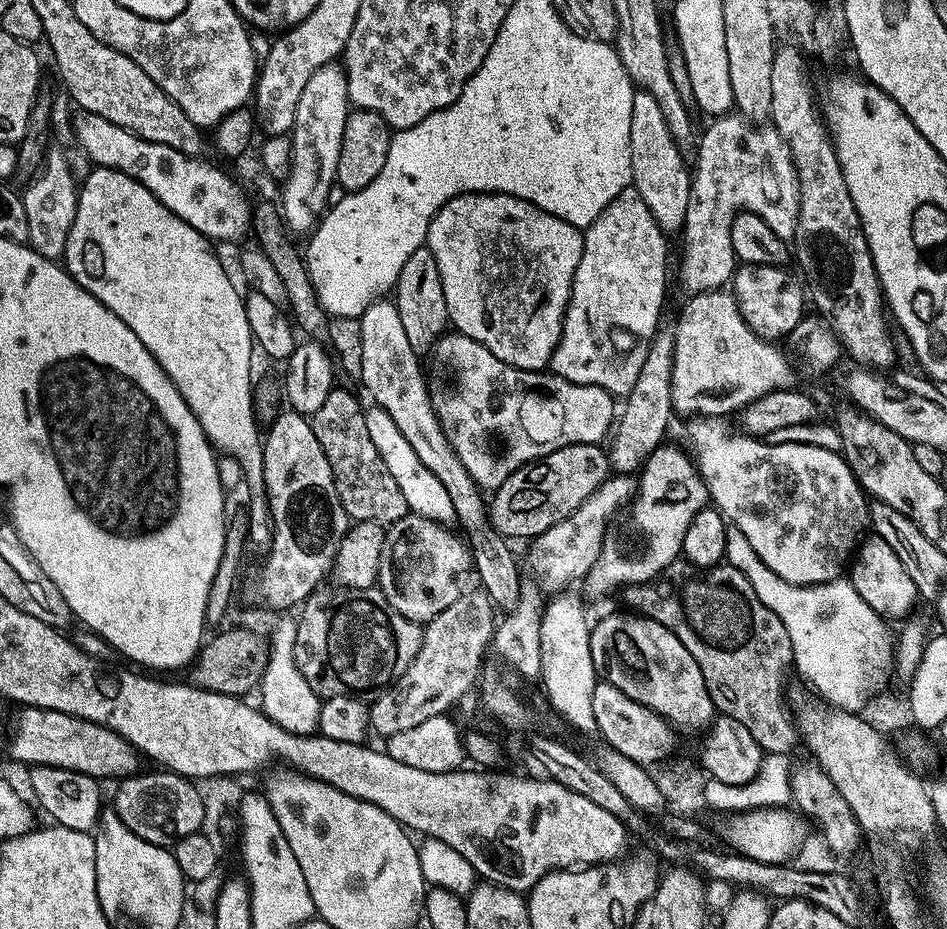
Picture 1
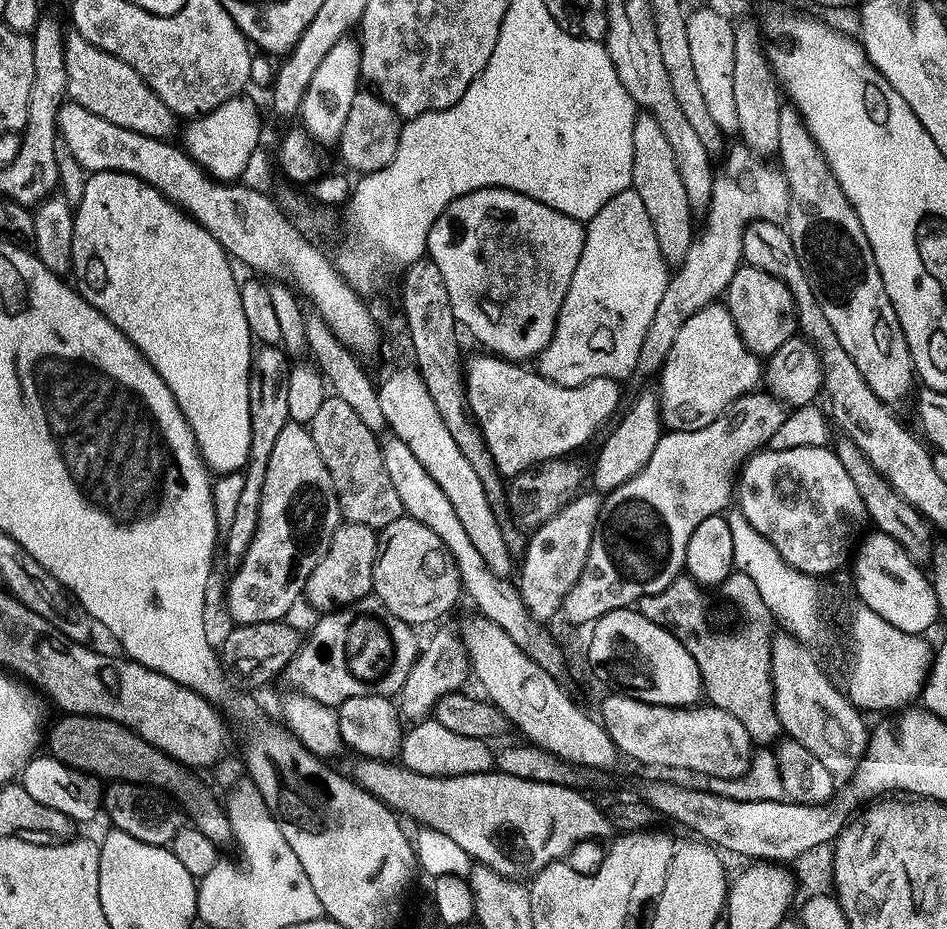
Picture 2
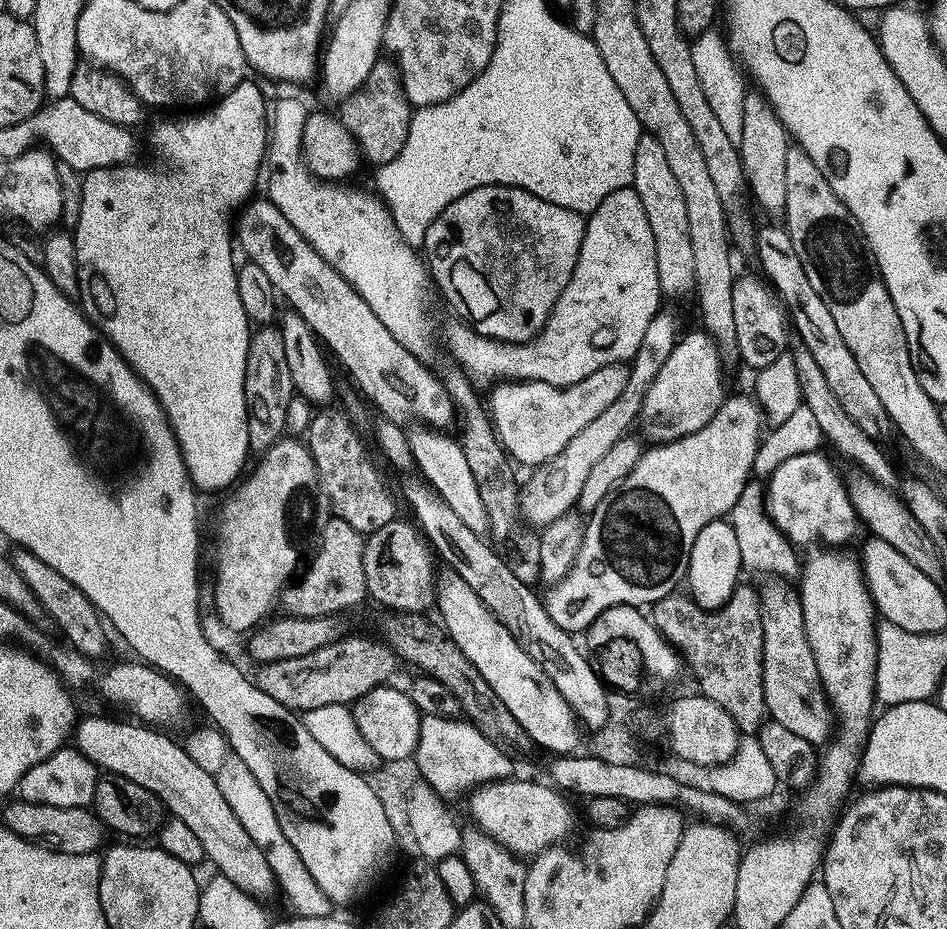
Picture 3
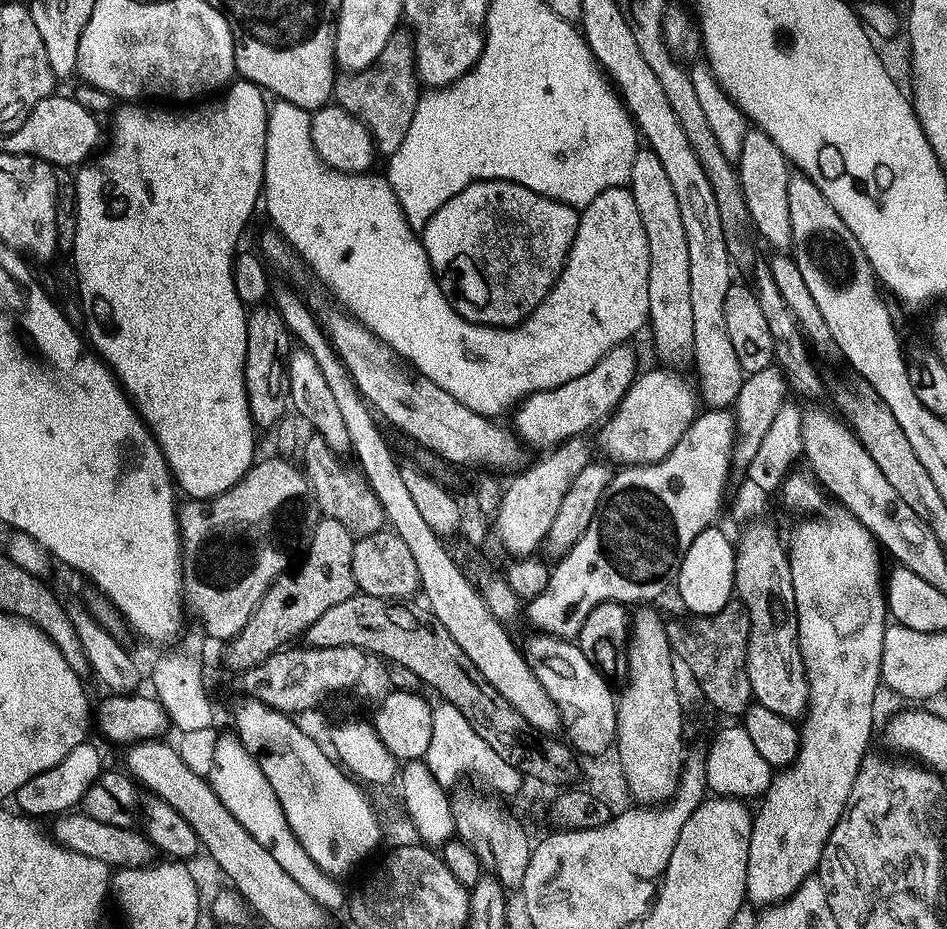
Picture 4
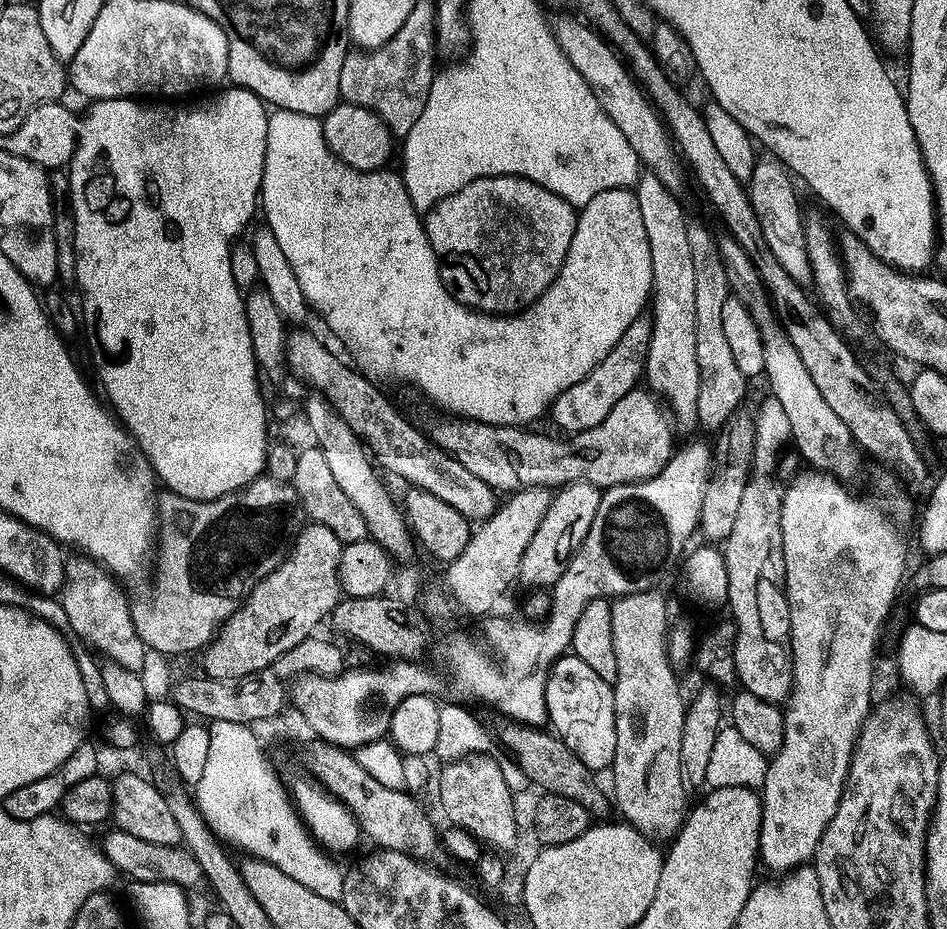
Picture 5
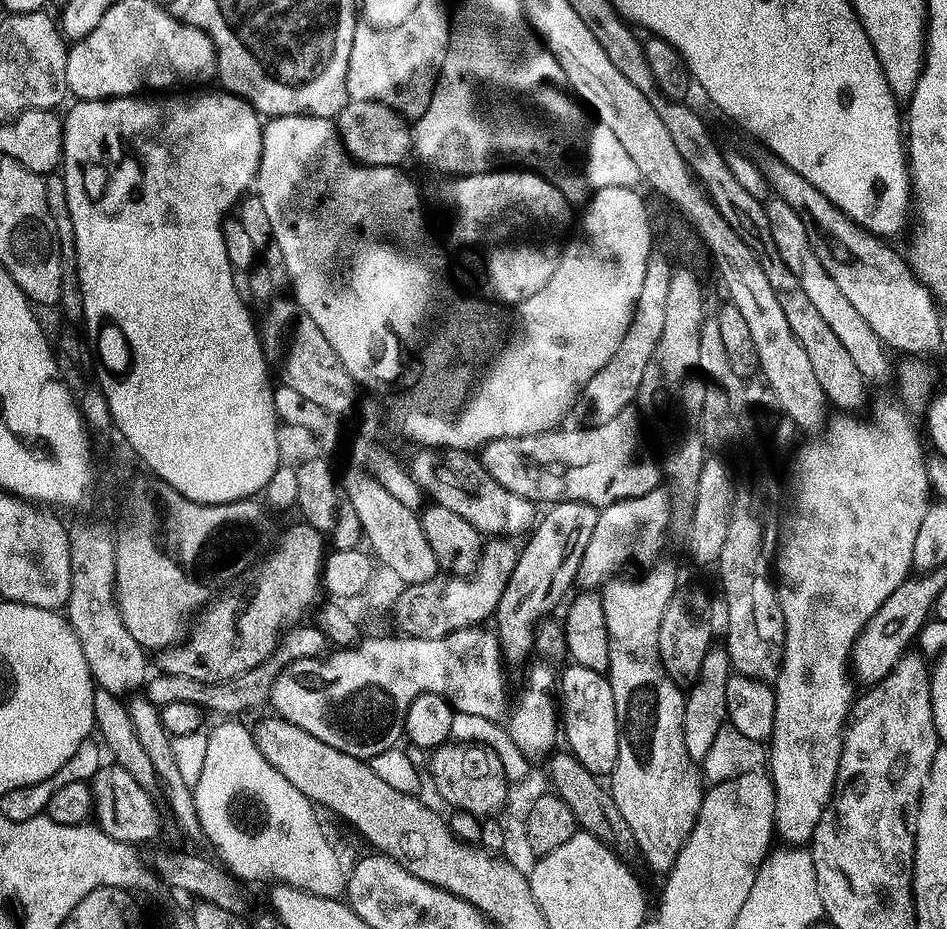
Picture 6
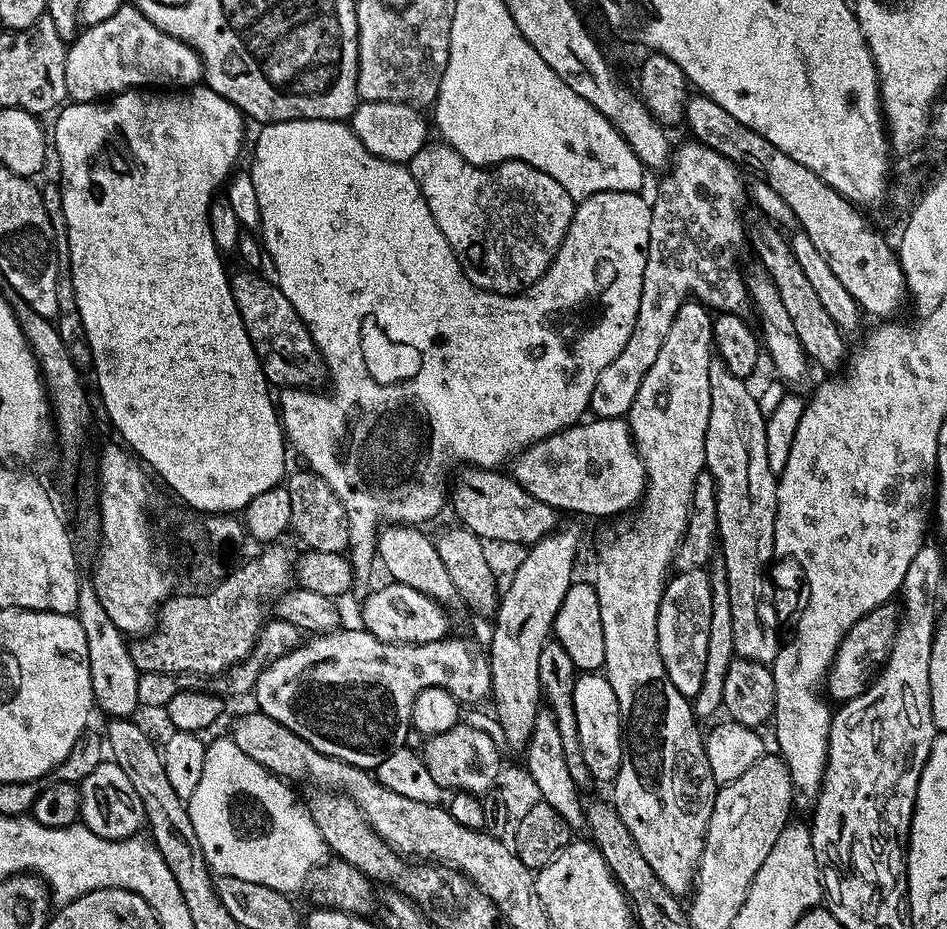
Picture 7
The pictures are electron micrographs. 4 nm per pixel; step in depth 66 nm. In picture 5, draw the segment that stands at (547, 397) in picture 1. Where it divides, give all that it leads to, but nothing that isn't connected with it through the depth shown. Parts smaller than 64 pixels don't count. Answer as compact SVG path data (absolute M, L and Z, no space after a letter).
M641 314L637 320L630 322L626 334L622 334L622 338L618 338L618 342L614 342L614 350L610 350L610 354L606 354L606 358L602 358L602 362L598 362L598 366L594 366L594 370L590 370L590 374L586 374L586 378L582 378L582 382L574 382L574 386L570 386L562 394L558 394L558 398L550 405L550 417L552 416L553 422L562 431L568 432L564 434L585 432L598 426L598 422L602 422L606 418L606 414L610 414L610 410L614 410L614 406L618 406L618 402L622 402L622 398L626 398L626 394L630 394L636 389L644 376L648 343L651 337L652 321L647 315Z

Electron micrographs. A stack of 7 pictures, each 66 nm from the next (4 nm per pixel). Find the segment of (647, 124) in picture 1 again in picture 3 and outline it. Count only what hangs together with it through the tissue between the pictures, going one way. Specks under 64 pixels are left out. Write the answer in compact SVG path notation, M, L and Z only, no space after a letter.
M647 134L637 135L634 150L634 174L631 188L642 198L642 210L650 222L654 233L654 262L658 262L658 282L665 297L680 296L683 292L693 291L694 246L690 246L690 225L686 218L686 202L682 190L666 163L666 153L658 143L658 138Z

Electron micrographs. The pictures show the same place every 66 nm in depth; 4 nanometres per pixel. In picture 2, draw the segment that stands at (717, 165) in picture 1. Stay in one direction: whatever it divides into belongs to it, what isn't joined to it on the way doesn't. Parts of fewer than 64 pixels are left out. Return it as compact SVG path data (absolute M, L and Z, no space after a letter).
M741 142L728 152L721 166L717 167L712 179L712 201L708 203L704 225L699 225L698 231L693 235L692 244L686 250L684 263L679 265L671 273L666 290L658 301L658 310L654 310L654 322L650 322L650 330L646 330L646 338L642 338L642 350L638 350L638 362L636 363L635 375L652 376L657 375L658 369L664 365L664 359L670 354L670 346L674 346L674 338L678 330L690 314L697 312L706 304L719 301L725 295L730 286L730 278L742 267L740 254L740 239L746 225L752 220L769 220L775 224L787 221L788 218L788 187L783 171L775 163L767 164L763 155L754 153Z

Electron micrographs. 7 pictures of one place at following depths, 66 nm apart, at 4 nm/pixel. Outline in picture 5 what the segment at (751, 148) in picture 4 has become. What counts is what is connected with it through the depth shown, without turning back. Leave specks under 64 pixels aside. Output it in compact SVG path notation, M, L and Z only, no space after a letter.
M774 158L767 159L759 159L751 172L746 184L748 198L758 217L758 224L762 226L763 238L770 252L778 259L778 264L786 270L786 274L806 288L811 285L812 268L805 248L804 214L800 210L796 192L792 188L794 182L787 168Z

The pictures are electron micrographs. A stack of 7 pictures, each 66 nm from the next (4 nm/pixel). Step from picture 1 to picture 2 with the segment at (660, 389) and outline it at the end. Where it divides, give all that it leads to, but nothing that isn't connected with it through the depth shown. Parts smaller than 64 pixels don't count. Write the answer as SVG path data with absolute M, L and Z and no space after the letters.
M655 391L638 393L636 401L626 408L623 409L624 417L622 412L615 421L616 429L605 438L604 445L596 456L596 469L592 468L590 472L591 487L601 494L610 493L634 478L634 474L638 474L638 470L650 462L650 454L654 454L654 446L658 446L662 435L660 397Z

